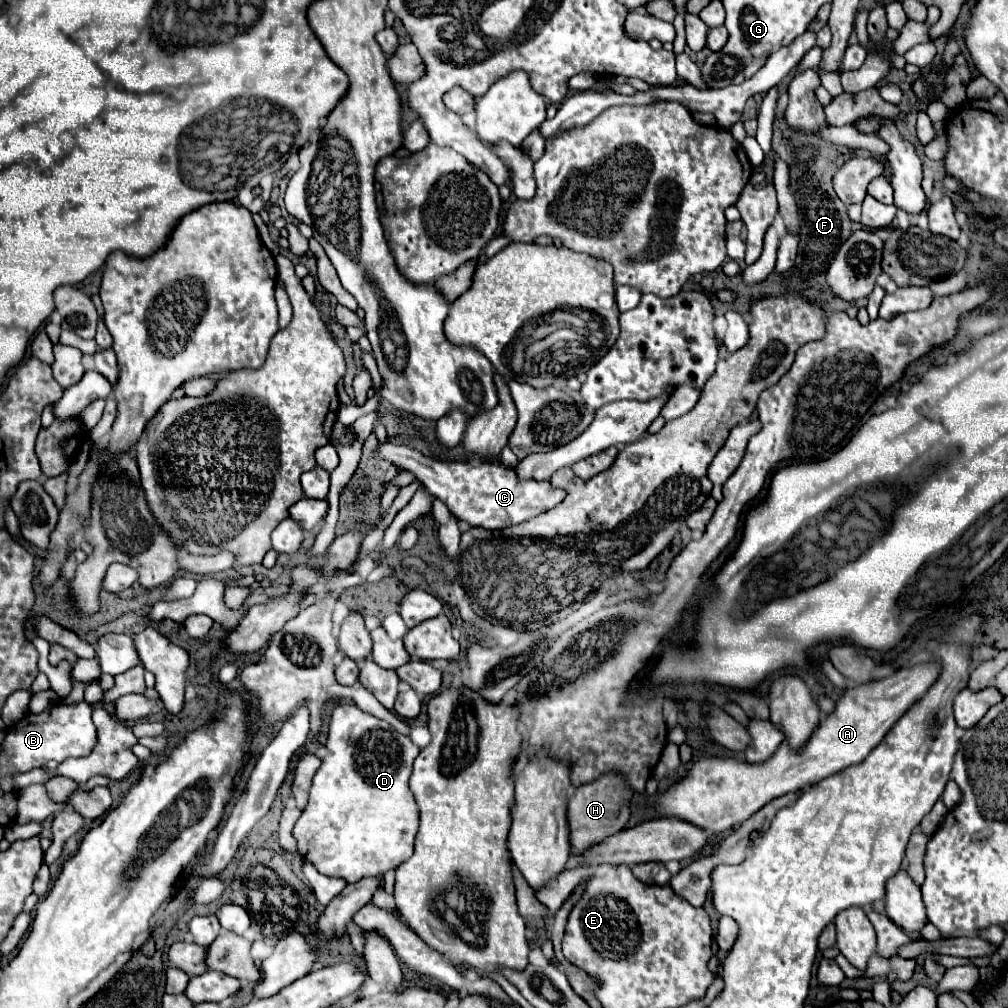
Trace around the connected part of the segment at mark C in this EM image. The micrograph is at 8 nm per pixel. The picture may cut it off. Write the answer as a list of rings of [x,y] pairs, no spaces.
[[[392,442],[380,444],[376,454],[384,460],[394,462],[404,470],[412,470],[416,478],[428,488],[428,492],[440,498],[456,518],[476,528],[500,530],[506,526],[514,526],[542,512],[548,512],[550,508],[554,508],[566,498],[566,490],[554,488],[550,480],[540,480],[540,482],[532,478],[520,480],[514,468],[506,468],[496,460],[486,460],[480,464],[436,462],[408,446],[394,446]]]

